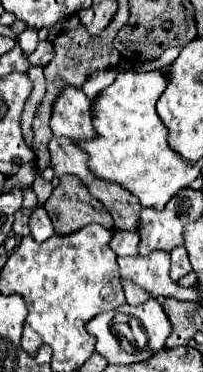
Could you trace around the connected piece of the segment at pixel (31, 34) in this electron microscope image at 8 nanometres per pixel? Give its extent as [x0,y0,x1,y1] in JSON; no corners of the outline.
[19,28,39,54]

